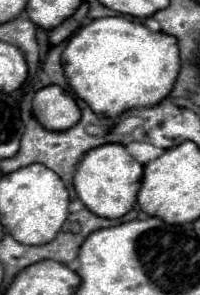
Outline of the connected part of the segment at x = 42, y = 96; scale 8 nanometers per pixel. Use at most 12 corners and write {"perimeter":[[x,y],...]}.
{"perimeter":[[59,86],[35,94],[33,114],[47,130],[81,118],[75,98]]}

